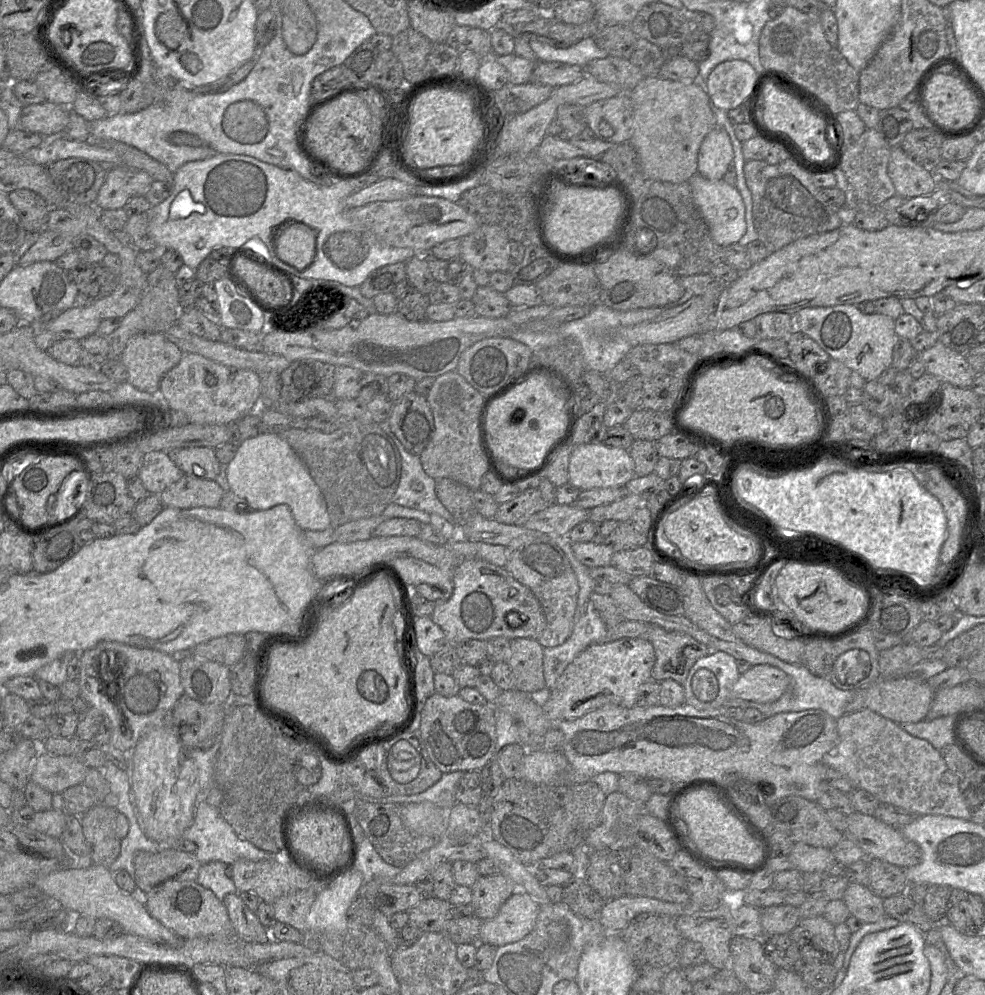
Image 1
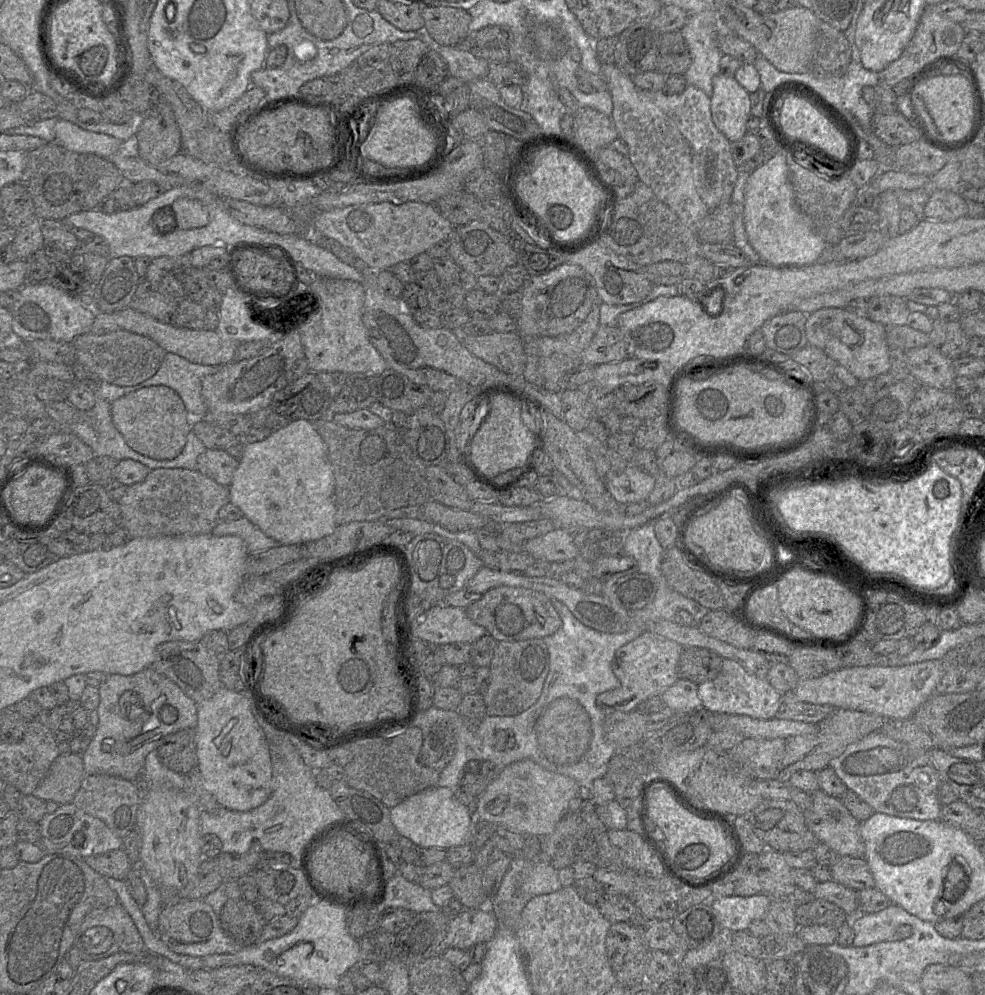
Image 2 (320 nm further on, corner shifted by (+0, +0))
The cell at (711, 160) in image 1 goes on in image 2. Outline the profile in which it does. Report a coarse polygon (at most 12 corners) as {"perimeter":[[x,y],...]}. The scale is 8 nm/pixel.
{"perimeter":[[734,76],[713,79],[711,116],[731,142],[746,133],[750,94]]}

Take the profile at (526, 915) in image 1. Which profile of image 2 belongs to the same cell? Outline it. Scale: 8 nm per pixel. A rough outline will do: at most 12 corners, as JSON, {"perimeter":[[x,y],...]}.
{"perimeter":[[487,907],[450,918],[448,947],[489,943],[499,922]]}

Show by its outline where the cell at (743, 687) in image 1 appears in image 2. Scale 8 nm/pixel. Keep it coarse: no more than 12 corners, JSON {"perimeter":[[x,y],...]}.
{"perimeter":[[941,659],[799,679],[802,702],[907,719],[936,693]]}

